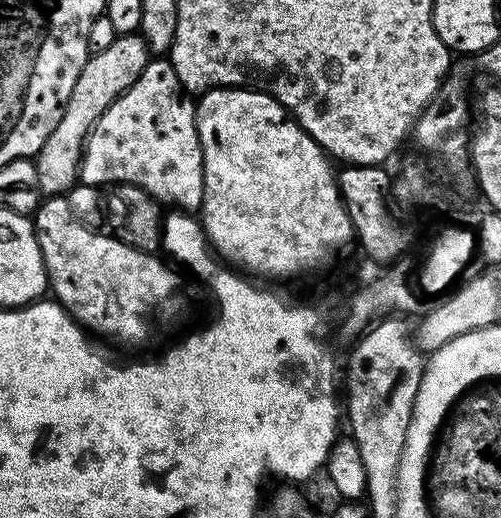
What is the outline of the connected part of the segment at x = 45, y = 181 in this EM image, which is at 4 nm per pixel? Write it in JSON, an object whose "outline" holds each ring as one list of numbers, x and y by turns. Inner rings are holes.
{"outline":[[136,33,117,35,106,51,98,51,89,56,86,67,82,67,82,75,78,75,78,83,74,83,74,91,70,91,70,99,64,108,58,127,34,160,38,171,40,192,44,195,64,195,72,184,77,184,80,172,80,158,84,155,84,143,88,133,95,127,96,121,133,85,148,66,150,54,148,42]]}

